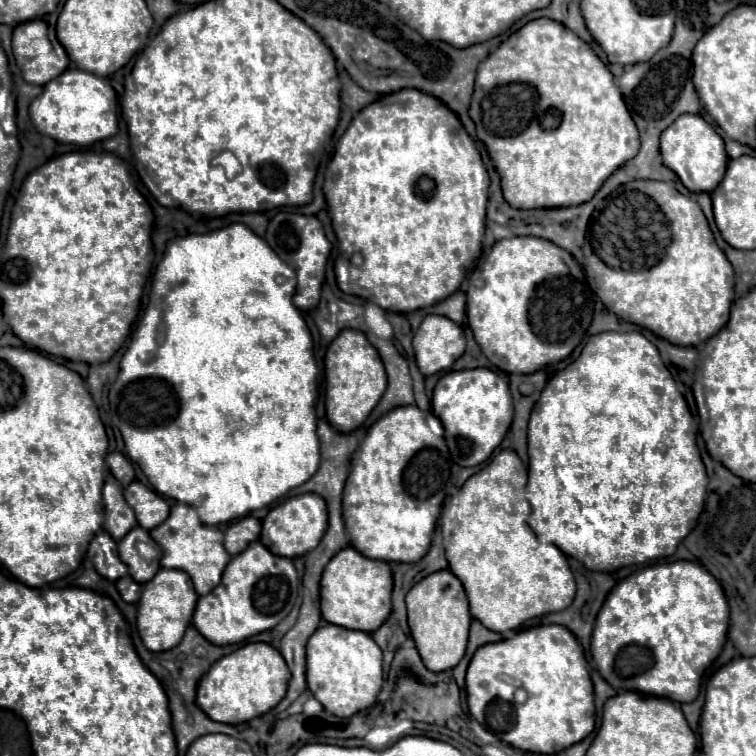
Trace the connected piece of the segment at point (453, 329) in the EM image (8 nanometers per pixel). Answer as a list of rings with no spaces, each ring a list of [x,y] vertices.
[[[426,316],[412,340],[422,376],[446,372],[464,354],[466,340],[458,324],[444,316]]]

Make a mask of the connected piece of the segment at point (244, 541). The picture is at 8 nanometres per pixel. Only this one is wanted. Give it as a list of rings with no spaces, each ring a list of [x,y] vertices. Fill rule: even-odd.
[[[246,516],[234,524],[228,526],[226,530],[226,536],[224,536],[224,548],[228,550],[228,554],[236,556],[240,554],[250,542],[258,540],[260,536],[260,520],[258,518],[252,518],[252,516]]]

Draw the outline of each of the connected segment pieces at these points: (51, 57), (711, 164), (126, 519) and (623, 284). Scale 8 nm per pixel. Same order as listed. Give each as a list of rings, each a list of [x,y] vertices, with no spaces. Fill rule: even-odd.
[[[28,20],[28,22],[22,22],[14,28],[14,34],[12,34],[12,52],[14,52],[14,58],[16,58],[16,64],[18,68],[22,70],[22,78],[30,84],[40,84],[44,86],[46,82],[50,82],[52,78],[60,76],[69,65],[69,58],[60,59],[56,56],[50,40],[48,40],[48,26],[44,20]]]
[[[682,114],[660,136],[660,152],[664,164],[680,178],[690,192],[712,192],[724,178],[728,156],[720,134],[698,114]]]
[[[108,474],[106,484],[102,488],[103,502],[106,504],[106,520],[104,520],[104,530],[114,538],[120,540],[128,530],[132,530],[138,522],[136,516],[132,514],[132,508],[126,504],[122,486]]]
[[[654,180],[622,184],[596,208],[588,238],[594,252],[604,260],[594,253],[586,257],[584,270],[588,284],[620,320],[648,328],[676,346],[698,346],[728,322],[734,300],[732,264],[718,248],[698,202],[680,194],[672,184]]]

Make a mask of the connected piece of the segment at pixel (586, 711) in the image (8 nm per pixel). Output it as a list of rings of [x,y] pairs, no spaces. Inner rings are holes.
[[[558,624],[534,626],[516,632],[508,640],[496,642],[496,646],[480,646],[466,672],[466,694],[470,714],[496,738],[520,750],[556,754],[584,740],[594,730],[594,688],[582,646],[568,628]],[[518,688],[528,692],[524,704],[514,702],[514,692]]]

